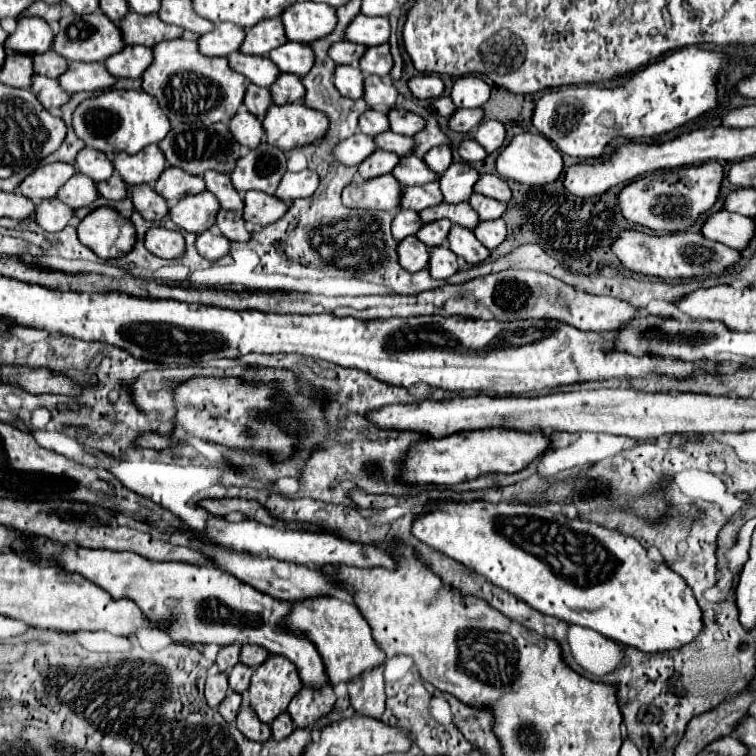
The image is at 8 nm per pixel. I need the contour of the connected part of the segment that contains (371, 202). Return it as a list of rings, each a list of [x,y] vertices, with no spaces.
[[[388,173],[384,177],[374,177],[372,181],[364,181],[362,185],[346,185],[342,193],[342,201],[348,207],[364,207],[364,209],[384,209],[392,211],[400,203],[402,187]]]

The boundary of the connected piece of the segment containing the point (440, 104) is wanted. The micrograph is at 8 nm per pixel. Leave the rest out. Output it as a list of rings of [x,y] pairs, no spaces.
[[[438,97],[438,99],[432,99],[432,103],[430,103],[430,111],[440,115],[440,117],[450,117],[454,109],[456,107],[452,105],[450,97]]]

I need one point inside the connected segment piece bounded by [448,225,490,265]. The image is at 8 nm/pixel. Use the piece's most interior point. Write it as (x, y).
(462, 241)

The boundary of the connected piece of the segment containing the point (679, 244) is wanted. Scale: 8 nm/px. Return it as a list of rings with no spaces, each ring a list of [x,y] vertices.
[[[620,231],[616,241],[610,245],[612,253],[620,259],[624,269],[636,271],[642,275],[654,275],[662,279],[676,277],[706,277],[706,275],[722,275],[730,265],[734,265],[740,257],[736,249],[730,249],[722,243],[708,241],[700,233],[678,231],[666,235],[648,235],[642,231]]]

